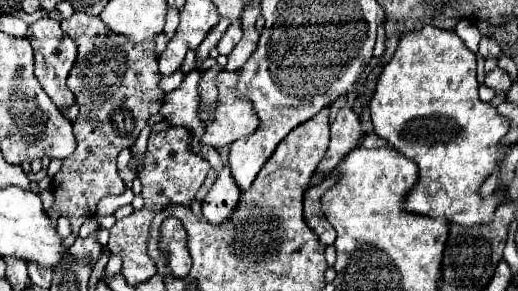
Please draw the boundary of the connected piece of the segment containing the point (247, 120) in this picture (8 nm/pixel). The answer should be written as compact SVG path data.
M219 72L217 76L219 88L219 106L215 112L213 124L207 126L201 144L221 148L235 142L241 136L249 136L257 130L259 118L253 110L253 104L247 98L237 94L237 74L235 72Z

